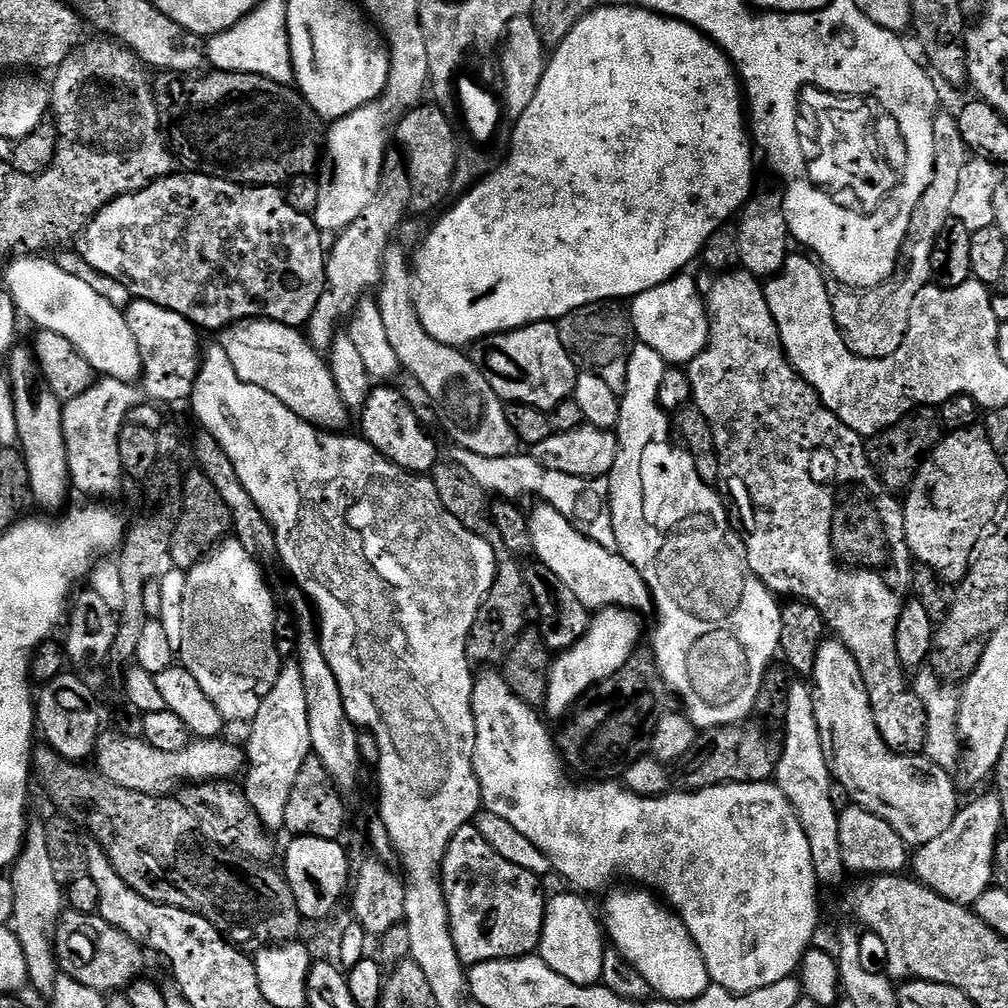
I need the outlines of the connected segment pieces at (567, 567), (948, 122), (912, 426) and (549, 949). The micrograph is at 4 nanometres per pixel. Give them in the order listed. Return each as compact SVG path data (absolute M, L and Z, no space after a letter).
M543 502L533 503L531 512L527 513L528 533L532 543L532 551L539 563L548 567L574 594L574 598L589 610L619 608L633 614L641 614L653 607L652 594L646 582L630 562L619 552L606 550L606 546L598 546L590 538L583 536L575 524L571 524L565 516L558 514L552 506Z
M937 111L934 120L934 178L930 182L930 187L926 189L926 194L922 194L922 198L918 198L918 206L914 206L914 218L910 218L910 230L904 239L904 245L900 251L900 261L896 263L896 271L892 273L892 277L887 282L878 285L877 288L865 288L855 294L840 290L836 297L831 297L832 317L837 328L840 329L840 336L846 342L849 350L859 359L881 360L892 356L894 350L898 350L898 346L902 346L910 322L910 306L914 302L914 298L918 298L918 290L929 287L932 280L934 242L938 238L942 226L946 226L946 222L952 219L954 194L958 190L958 181L962 170L970 159L970 149L962 138L956 116L944 111Z
M924 406L905 414L891 428L885 428L884 431L867 437L868 460L885 488L893 494L900 494L912 487L912 480L924 463L925 455L936 447L941 436L939 415L931 407Z
M567 890L561 896L556 896L547 901L544 905L544 925L540 934L540 946L538 955L550 970L555 970L557 974L562 974L562 978L574 982L578 986L590 986L602 981L602 966L604 965L604 953L606 951L606 933L601 921L592 913L592 908L587 904L583 895L575 891Z

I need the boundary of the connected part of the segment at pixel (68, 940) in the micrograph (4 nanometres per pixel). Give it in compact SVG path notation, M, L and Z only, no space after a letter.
M68 910L61 915L54 933L54 955L60 963L59 971L105 994L116 994L127 989L141 975L145 949L135 944L123 927L115 928L100 914L88 915Z

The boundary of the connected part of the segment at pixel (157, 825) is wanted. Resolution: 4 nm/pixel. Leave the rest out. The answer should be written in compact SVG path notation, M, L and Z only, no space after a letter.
M37 747L32 754L31 771L40 779L46 795L59 815L71 820L77 829L89 832L100 843L106 859L112 863L114 871L120 875L125 889L142 894L155 904L165 904L198 914L217 928L224 939L241 950L256 950L261 946L275 946L295 941L300 932L302 917L296 908L294 894L287 880L279 871L267 868L267 863L249 860L239 852L219 848L208 843L191 818L186 819L184 807L178 798L171 796L151 796L138 794L138 790L126 790L114 786L95 771L87 772L84 766L65 760L52 748Z

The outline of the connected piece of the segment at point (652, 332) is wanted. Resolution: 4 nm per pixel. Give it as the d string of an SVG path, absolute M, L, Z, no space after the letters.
M688 274L672 279L631 297L630 323L635 339L658 350L669 365L684 366L704 349L708 341L708 313L704 310L701 293L696 293L696 284Z

